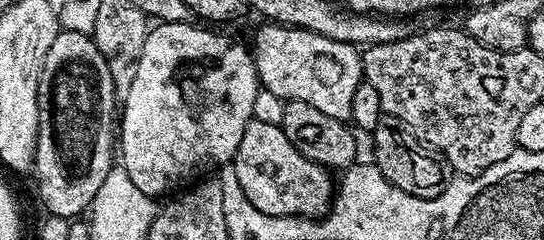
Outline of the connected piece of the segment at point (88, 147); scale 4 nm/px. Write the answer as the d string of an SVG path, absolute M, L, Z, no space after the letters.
M59 29L52 48L48 48L38 85L38 139L32 167L47 215L74 220L93 207L104 176L116 162L114 97L108 60L96 48L93 37Z

